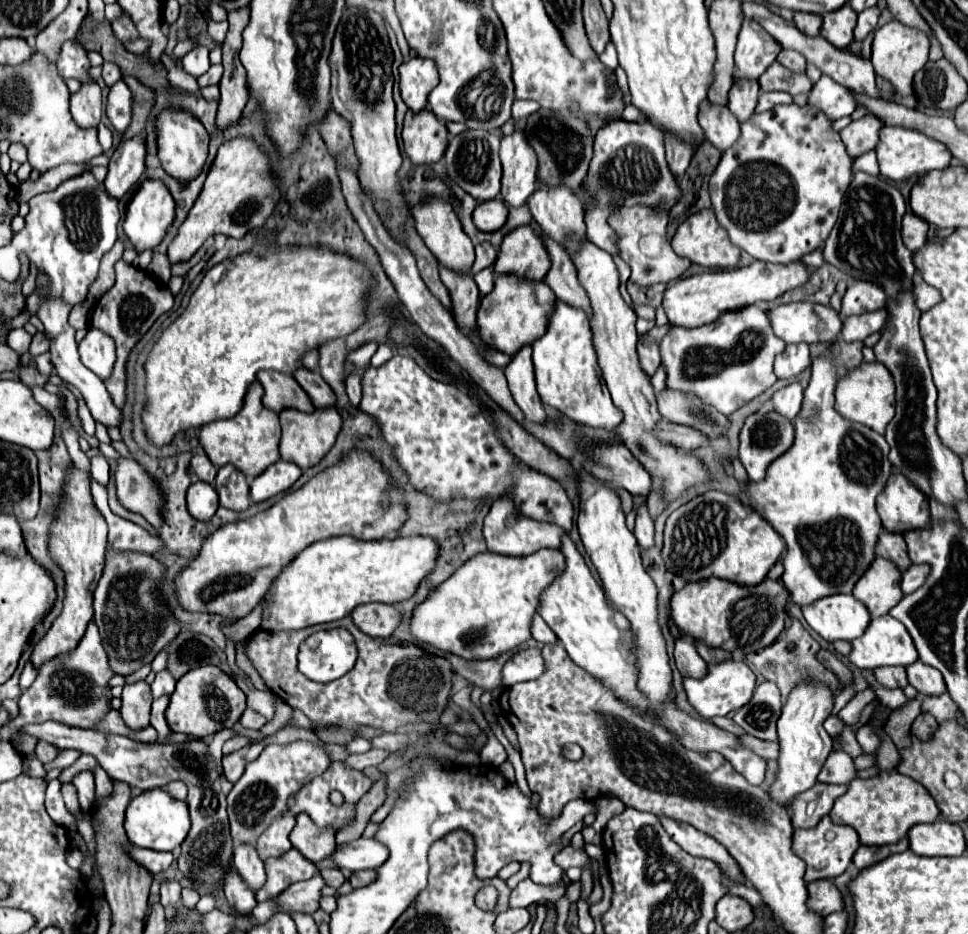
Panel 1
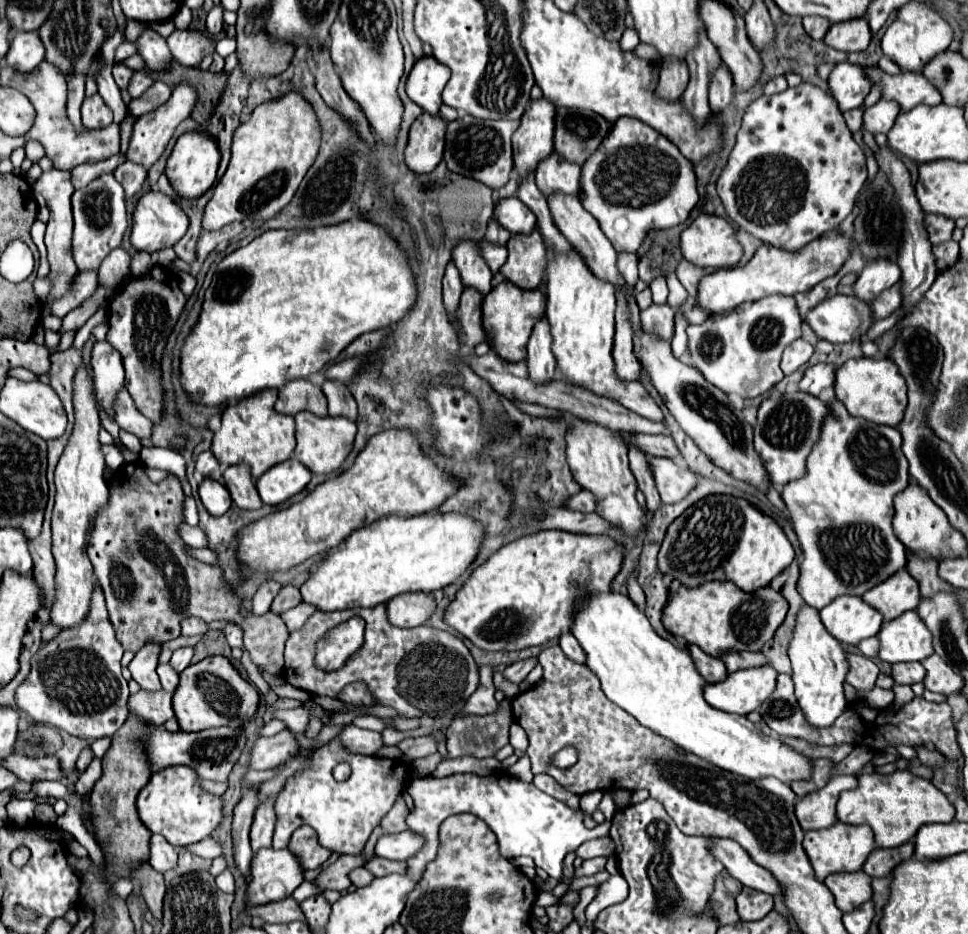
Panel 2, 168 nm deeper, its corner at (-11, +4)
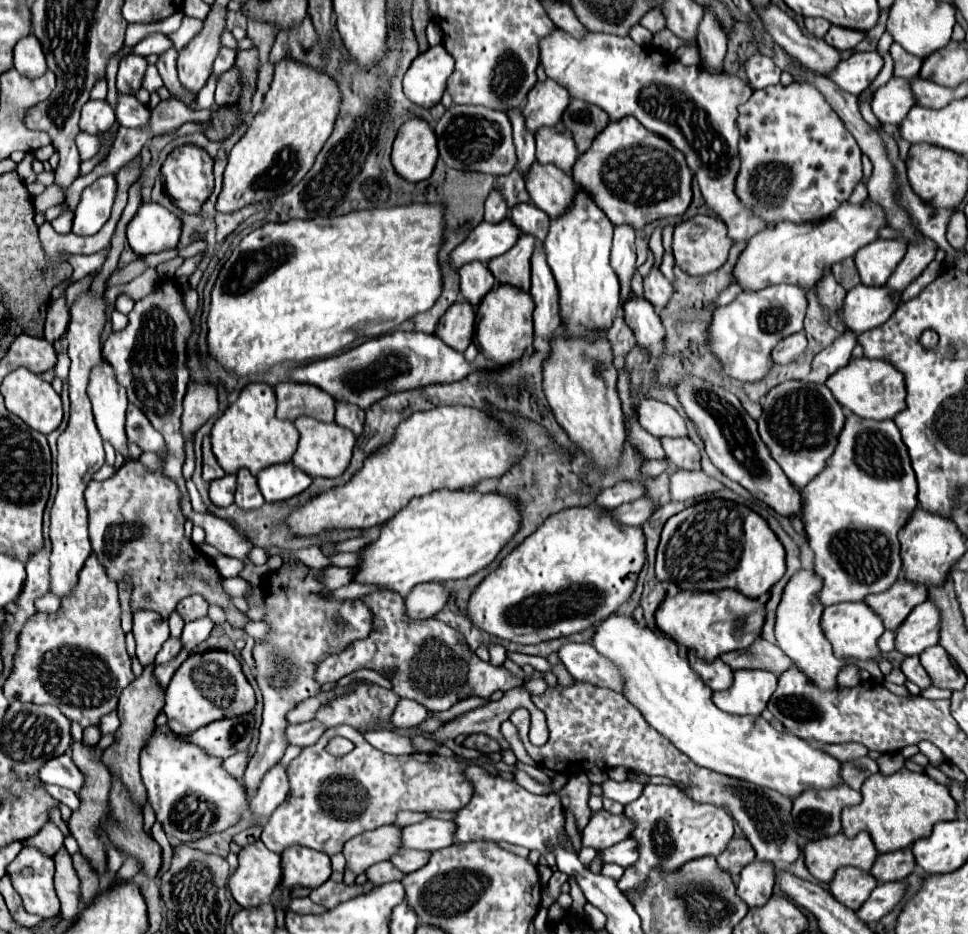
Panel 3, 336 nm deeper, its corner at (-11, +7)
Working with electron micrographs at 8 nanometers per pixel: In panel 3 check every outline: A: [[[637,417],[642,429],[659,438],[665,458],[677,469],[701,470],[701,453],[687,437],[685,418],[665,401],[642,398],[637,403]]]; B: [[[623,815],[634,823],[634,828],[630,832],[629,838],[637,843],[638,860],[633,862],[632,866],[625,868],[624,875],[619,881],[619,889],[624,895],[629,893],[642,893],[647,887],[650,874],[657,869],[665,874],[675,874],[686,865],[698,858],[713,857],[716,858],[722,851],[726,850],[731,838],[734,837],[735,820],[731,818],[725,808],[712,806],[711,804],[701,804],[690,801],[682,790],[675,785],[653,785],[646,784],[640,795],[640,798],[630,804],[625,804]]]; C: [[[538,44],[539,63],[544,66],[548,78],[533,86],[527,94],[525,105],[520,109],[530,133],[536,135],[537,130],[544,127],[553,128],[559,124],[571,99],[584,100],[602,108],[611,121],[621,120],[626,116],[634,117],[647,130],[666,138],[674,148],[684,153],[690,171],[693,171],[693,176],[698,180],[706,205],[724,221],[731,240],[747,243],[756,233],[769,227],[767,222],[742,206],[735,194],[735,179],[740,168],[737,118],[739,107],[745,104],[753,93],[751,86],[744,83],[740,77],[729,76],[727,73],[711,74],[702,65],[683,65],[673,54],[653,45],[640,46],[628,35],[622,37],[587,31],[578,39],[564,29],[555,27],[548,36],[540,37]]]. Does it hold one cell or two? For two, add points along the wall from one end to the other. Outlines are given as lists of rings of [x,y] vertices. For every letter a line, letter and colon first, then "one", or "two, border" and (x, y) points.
A: two, border (686, 437), (663, 436), (659, 439)
B: one
C: two, border (548, 78), (561, 85), (569, 93), (570, 99)

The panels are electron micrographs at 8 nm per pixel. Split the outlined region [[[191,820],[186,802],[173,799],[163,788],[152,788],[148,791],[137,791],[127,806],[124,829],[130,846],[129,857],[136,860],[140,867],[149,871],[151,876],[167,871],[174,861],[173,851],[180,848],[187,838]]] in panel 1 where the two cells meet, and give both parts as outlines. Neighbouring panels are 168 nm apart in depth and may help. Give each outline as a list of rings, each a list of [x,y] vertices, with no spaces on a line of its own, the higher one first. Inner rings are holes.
[[[163,788],[137,791],[127,806],[124,829],[130,845],[152,851],[173,852],[187,838],[191,820],[186,802],[173,799]]]
[[[130,845],[127,848],[129,857],[136,860],[140,867],[144,867],[149,871],[151,876],[167,871],[174,861],[173,852],[152,851]]]

